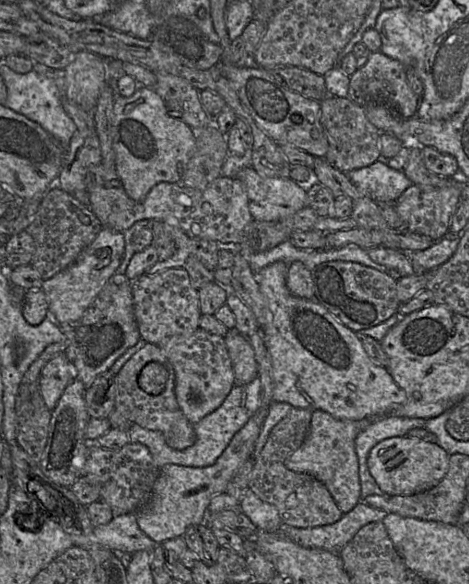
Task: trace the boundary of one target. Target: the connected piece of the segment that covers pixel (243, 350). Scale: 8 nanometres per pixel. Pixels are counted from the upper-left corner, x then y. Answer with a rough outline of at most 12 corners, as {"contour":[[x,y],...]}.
{"contour":[[236,329],[223,337],[236,385],[258,376],[255,352]]}

